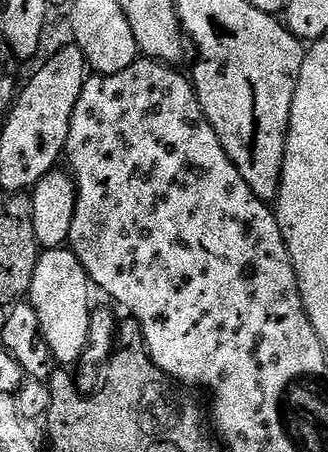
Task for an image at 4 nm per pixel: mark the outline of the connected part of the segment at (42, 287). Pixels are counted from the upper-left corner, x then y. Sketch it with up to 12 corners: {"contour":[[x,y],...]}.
{"contour":[[73,250],[39,253],[28,301],[54,361],[90,345],[90,277]]}

